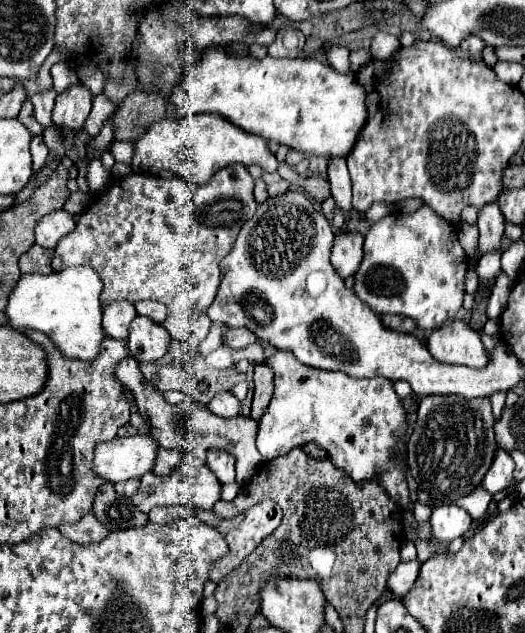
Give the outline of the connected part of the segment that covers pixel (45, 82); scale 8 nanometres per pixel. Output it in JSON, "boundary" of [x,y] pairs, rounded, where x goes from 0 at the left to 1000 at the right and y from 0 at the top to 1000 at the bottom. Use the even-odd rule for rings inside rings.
{"boundary":[[[80,103],[76,106],[76,118],[65,128],[42,128],[42,134],[50,137],[53,150],[61,150],[61,144],[76,144],[76,141],[99,141],[99,125],[95,125],[95,106]]]}

